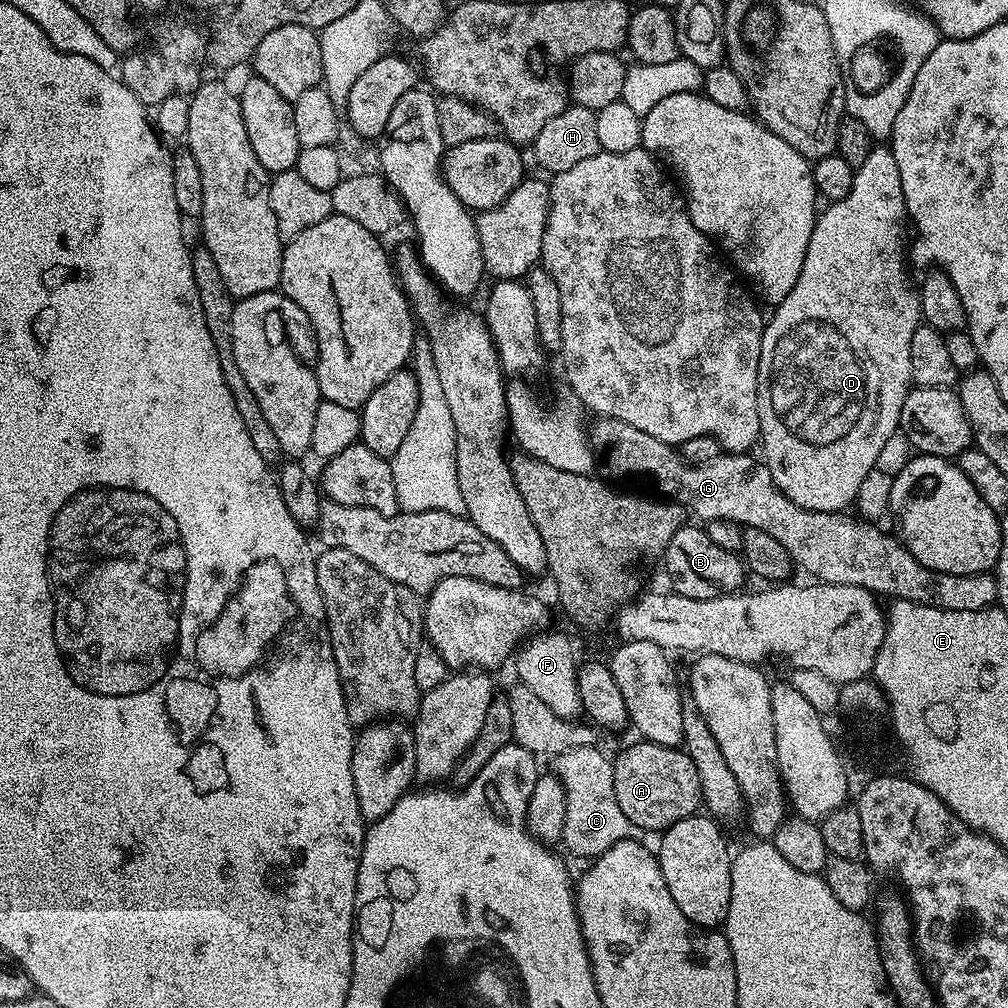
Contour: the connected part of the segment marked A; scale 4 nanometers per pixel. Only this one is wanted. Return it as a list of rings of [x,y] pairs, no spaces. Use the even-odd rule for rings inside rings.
[[[641,739],[640,744],[632,744],[621,750],[612,760],[614,770],[614,798],[618,798],[618,806],[622,806],[622,814],[634,822],[637,830],[644,828],[648,832],[663,833],[665,828],[674,826],[674,822],[682,822],[682,818],[690,818],[701,811],[702,786],[699,784],[698,770],[687,752],[680,748],[667,748]]]

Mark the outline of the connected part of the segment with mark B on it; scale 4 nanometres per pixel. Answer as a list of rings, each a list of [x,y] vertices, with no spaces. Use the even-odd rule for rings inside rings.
[[[685,526],[679,528],[674,534],[674,538],[670,538],[670,542],[664,547],[662,553],[664,559],[664,568],[668,571],[668,576],[672,579],[670,584],[671,591],[685,596],[686,598],[718,598],[719,596],[731,596],[739,593],[745,587],[744,576],[746,577],[746,564],[737,553],[722,550],[722,546],[718,546],[711,540],[707,531],[703,527],[691,528]]]

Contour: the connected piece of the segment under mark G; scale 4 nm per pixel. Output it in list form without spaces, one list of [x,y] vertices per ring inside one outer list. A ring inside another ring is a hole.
[[[605,416],[595,421],[597,424],[590,429],[590,443],[595,456],[600,464],[612,476],[645,476],[654,487],[657,488],[661,497],[667,498],[677,504],[683,506],[689,513],[692,512],[700,519],[700,522],[707,522],[709,520],[733,520],[738,522],[744,528],[757,528],[758,530],[766,530],[766,534],[770,534],[770,538],[778,538],[778,542],[782,542],[782,546],[786,546],[786,554],[790,554],[793,565],[797,569],[805,568],[809,572],[813,581],[821,584],[849,584],[850,586],[862,586],[867,588],[873,594],[879,594],[881,597],[895,598],[898,600],[909,600],[910,602],[918,602],[922,606],[934,606],[938,610],[970,610],[977,612],[983,608],[993,607],[997,603],[996,595],[998,594],[998,586],[996,585],[996,578],[992,572],[979,572],[978,574],[942,574],[930,570],[926,566],[922,566],[922,562],[918,562],[918,558],[914,558],[914,554],[910,554],[910,550],[903,544],[895,535],[891,536],[888,532],[883,532],[880,528],[875,528],[875,523],[869,522],[864,518],[857,518],[855,515],[848,516],[844,512],[815,512],[814,510],[806,510],[802,506],[798,506],[794,502],[790,502],[790,498],[786,498],[786,494],[782,494],[782,490],[778,490],[778,486],[774,482],[774,478],[770,474],[768,465],[764,463],[763,459],[752,457],[752,454],[721,454],[717,460],[710,462],[706,466],[694,466],[687,464],[683,458],[680,457],[679,451],[673,445],[662,442],[658,438],[653,438],[650,434],[645,434],[642,430],[630,426],[626,422],[616,420],[613,416]]]

